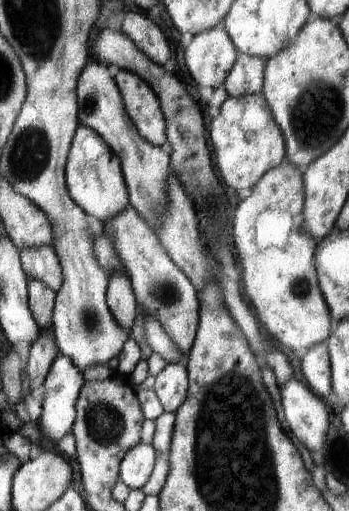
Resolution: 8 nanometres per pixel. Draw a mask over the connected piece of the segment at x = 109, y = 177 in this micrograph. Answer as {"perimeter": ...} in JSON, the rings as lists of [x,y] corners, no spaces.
{"perimeter":[[[79,124],[71,140],[65,166],[65,180],[68,194],[92,222],[101,224],[104,220],[110,220],[129,204],[127,186],[118,156],[100,134],[86,128],[86,125]]]}

